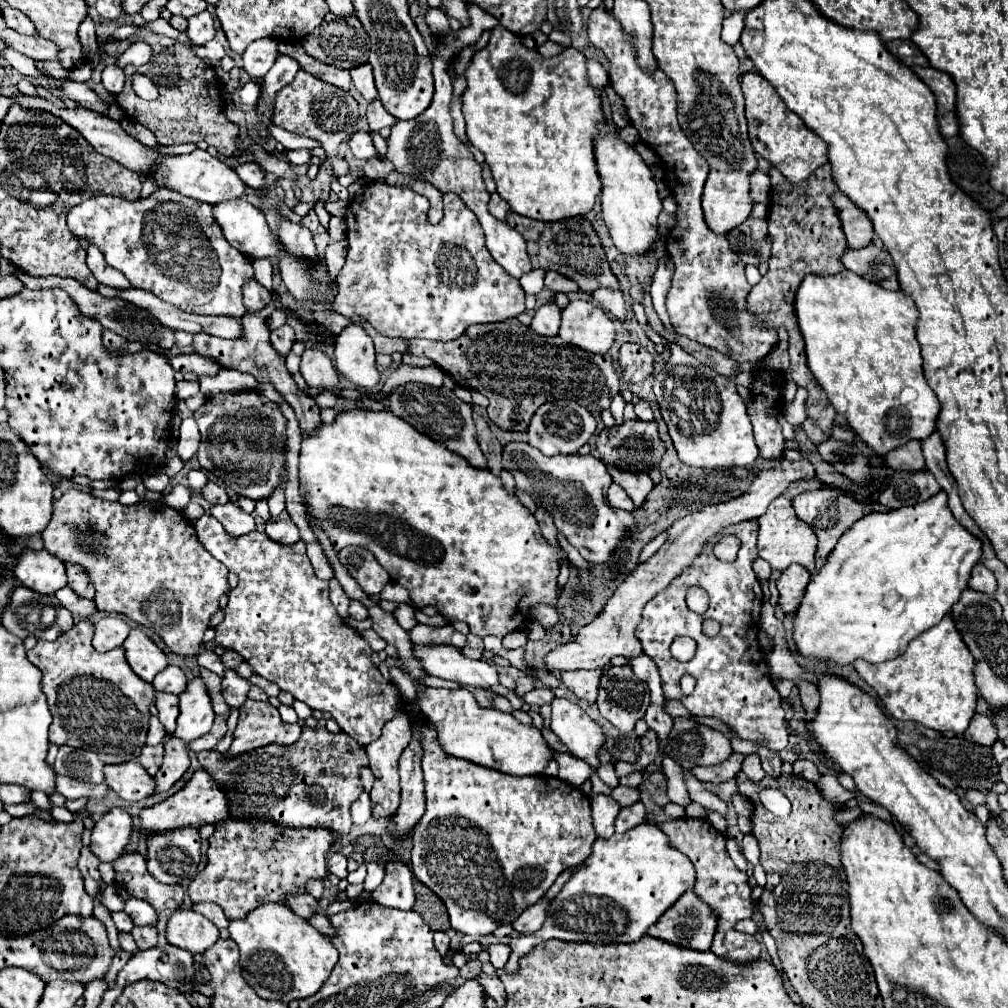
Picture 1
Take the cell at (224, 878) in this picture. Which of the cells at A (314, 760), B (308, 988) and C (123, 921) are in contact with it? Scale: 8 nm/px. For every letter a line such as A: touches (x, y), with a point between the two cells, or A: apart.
A: touches (287, 825)
B: touches (257, 907)
C: apart

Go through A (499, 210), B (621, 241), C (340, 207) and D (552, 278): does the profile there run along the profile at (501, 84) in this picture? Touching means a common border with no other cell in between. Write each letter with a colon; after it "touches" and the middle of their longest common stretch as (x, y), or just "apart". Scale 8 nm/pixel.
A: touches (503, 199)
B: touches (594, 159)
C: apart
D: apart

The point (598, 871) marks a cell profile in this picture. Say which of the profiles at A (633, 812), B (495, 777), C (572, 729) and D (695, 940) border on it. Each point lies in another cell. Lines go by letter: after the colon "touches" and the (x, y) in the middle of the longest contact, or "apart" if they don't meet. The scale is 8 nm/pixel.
A: touches (630, 829)
B: touches (590, 852)
C: apart
D: touches (668, 908)

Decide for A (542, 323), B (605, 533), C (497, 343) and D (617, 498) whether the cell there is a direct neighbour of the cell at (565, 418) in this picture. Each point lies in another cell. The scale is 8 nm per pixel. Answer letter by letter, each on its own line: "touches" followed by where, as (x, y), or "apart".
A: apart
B: touches (548, 455)
C: touches (559, 400)
D: apart

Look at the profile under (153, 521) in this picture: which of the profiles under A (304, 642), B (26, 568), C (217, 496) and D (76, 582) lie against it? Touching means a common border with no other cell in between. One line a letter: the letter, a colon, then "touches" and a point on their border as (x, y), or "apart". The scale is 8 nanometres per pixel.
A: touches (206, 549)
B: touches (53, 555)
C: apart
D: touches (85, 572)

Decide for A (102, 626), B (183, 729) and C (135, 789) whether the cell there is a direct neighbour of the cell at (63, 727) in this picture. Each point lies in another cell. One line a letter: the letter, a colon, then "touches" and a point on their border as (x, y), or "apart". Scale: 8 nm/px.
A: touches (94, 647)
B: apart
C: touches (122, 762)

